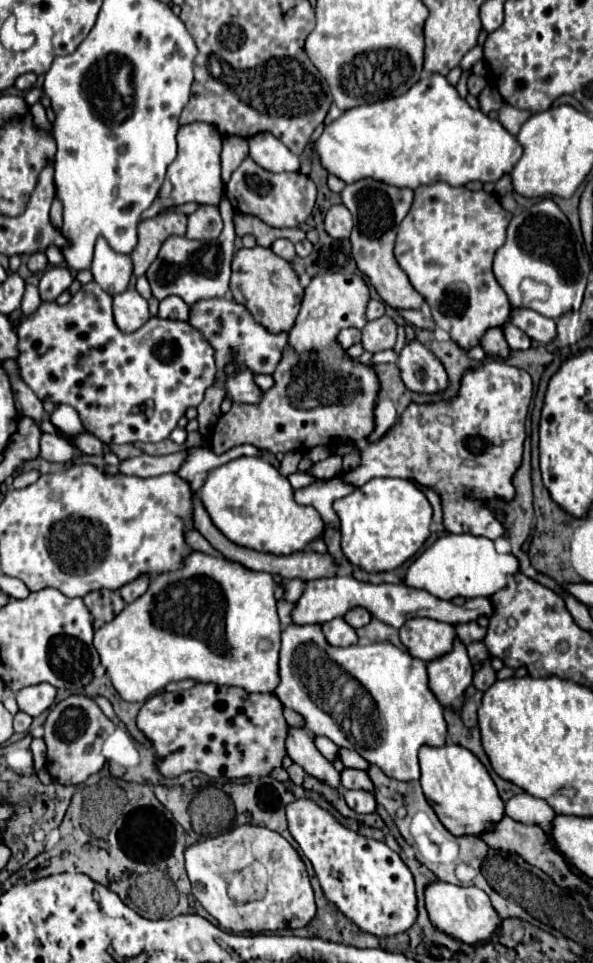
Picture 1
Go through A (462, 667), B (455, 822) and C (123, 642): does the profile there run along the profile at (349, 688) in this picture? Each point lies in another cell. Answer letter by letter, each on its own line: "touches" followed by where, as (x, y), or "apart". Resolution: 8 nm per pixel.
A: touches (429, 686)
B: touches (418, 752)
C: touches (278, 660)

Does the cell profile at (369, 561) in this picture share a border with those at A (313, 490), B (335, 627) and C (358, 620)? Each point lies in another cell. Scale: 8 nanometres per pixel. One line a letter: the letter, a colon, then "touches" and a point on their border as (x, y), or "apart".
A: touches (334, 508)
B: apart
C: apart

